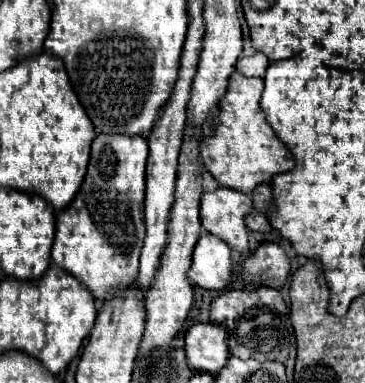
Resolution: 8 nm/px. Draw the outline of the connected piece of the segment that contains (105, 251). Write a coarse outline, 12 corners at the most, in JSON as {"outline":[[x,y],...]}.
{"outline":[[99,133],[53,263],[99,301],[135,283],[147,137]]}

